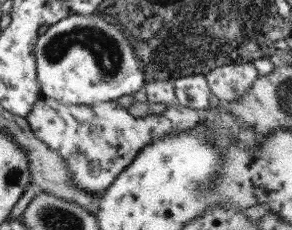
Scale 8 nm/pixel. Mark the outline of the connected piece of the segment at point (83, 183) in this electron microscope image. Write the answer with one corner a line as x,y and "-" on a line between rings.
46,96
37,99
25,120
39,140
42,140
49,148
55,149
62,156
64,163
68,164
68,171
71,171
74,185
79,187
81,191
95,193
96,195
101,190
105,192
106,188
109,188
111,183
119,176
119,173
127,168
127,165
131,164
138,152
152,140
192,129
200,123
195,109
187,108
179,103
168,105
166,110
160,114
149,113
145,118
135,118
127,111
127,108
119,105
116,100
67,105

